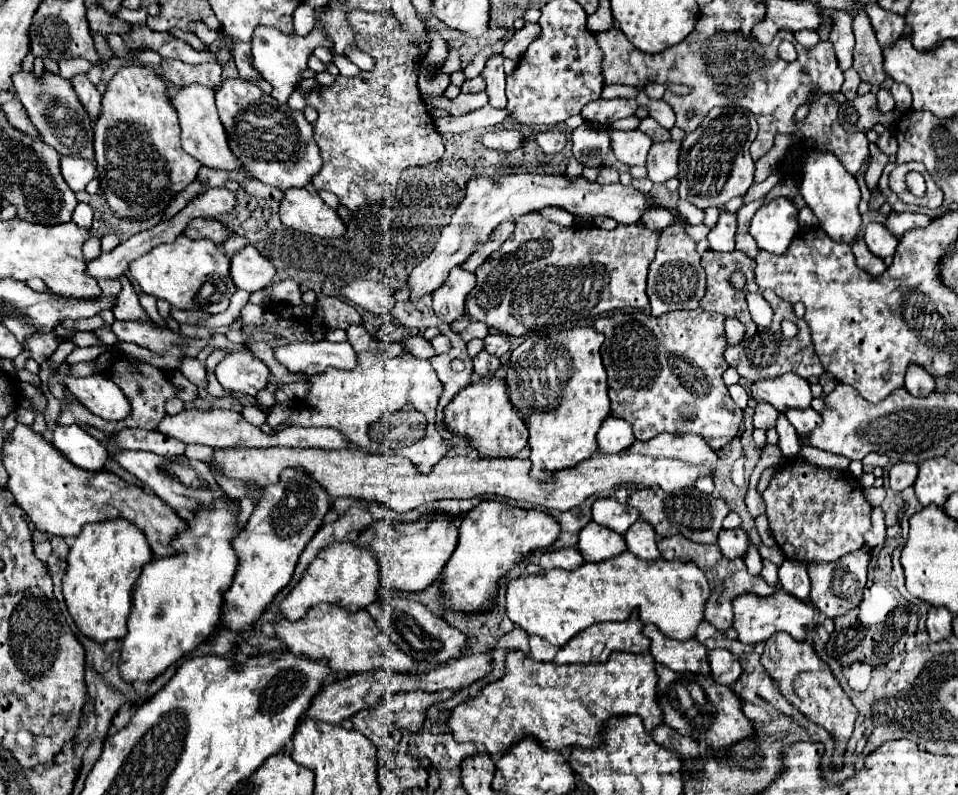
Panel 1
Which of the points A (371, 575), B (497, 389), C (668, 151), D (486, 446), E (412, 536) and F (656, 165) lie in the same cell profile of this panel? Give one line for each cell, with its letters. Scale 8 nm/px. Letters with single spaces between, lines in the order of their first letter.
A
B D
C F
E

